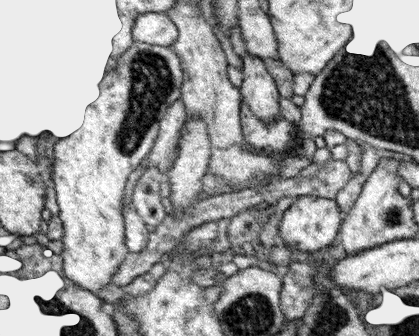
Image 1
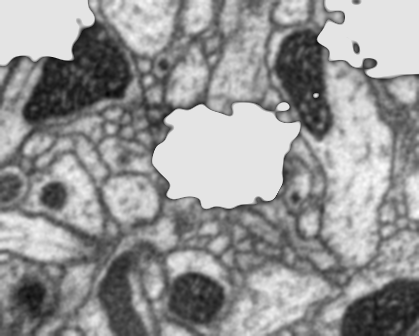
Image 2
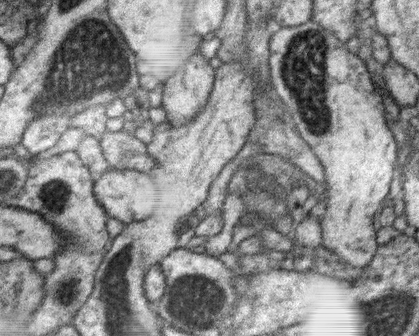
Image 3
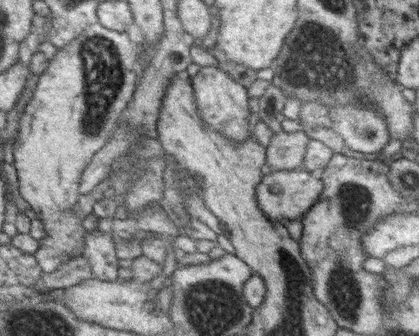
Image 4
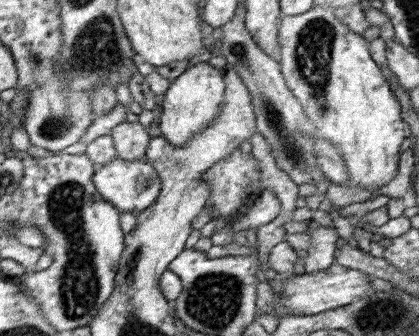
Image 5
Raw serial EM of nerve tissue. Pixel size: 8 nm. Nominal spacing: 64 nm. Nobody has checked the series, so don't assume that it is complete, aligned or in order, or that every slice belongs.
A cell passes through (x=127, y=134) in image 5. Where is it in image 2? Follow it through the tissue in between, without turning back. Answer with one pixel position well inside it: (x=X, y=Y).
(x=128, y=156)

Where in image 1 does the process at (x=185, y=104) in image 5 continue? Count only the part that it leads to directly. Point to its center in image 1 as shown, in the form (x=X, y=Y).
(x=260, y=90)

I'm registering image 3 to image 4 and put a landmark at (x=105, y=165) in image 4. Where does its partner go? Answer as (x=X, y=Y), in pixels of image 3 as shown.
(x=306, y=157)

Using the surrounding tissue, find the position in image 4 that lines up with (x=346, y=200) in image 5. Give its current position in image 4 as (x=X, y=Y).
(x=70, y=213)

